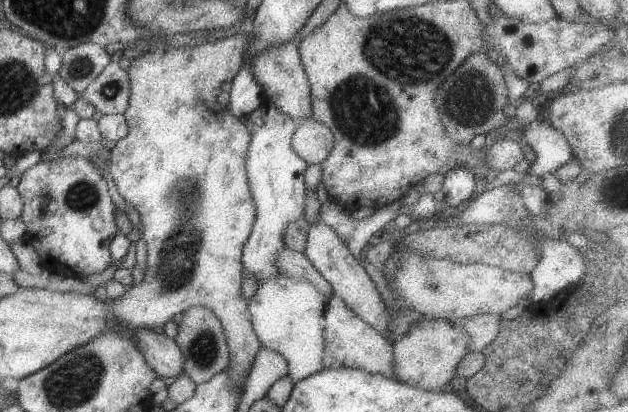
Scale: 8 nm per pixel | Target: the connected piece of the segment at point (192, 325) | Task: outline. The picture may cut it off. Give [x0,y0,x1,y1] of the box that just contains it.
[174,307,229,385]

